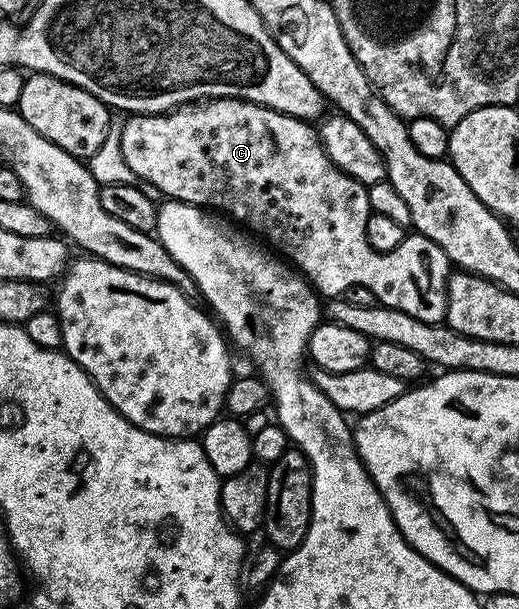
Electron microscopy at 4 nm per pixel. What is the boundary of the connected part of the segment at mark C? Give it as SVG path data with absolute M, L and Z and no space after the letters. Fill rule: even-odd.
M239 97L196 101L169 113L139 113L127 116L125 120L120 125L124 163L128 163L139 181L152 183L152 187L160 190L163 198L200 205L225 215L281 254L323 298L341 298L348 287L359 285L368 287L368 291L376 295L379 305L404 311L404 315L412 315L424 323L445 322L446 284L452 266L444 251L417 231L407 235L400 247L387 253L370 246L366 238L366 224L371 214L368 188L332 163L322 146L319 130L311 122L251 101L242 101Z

